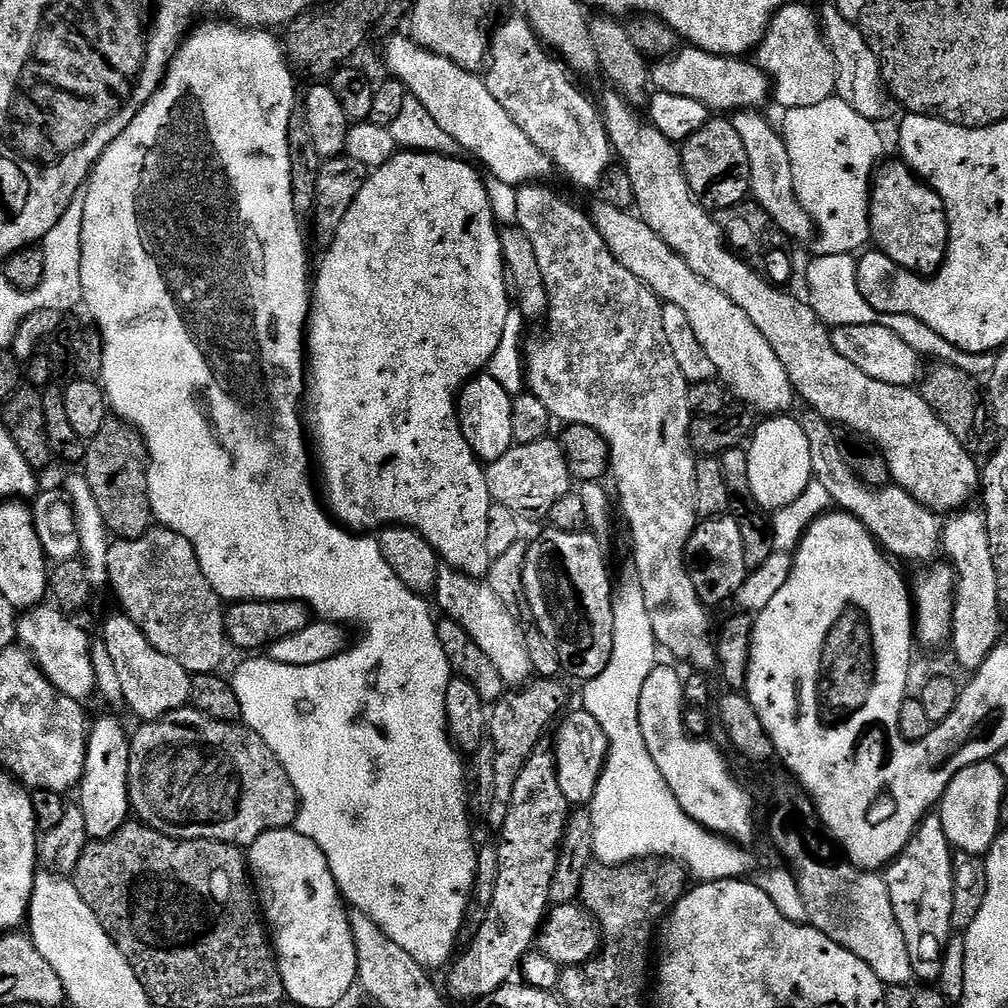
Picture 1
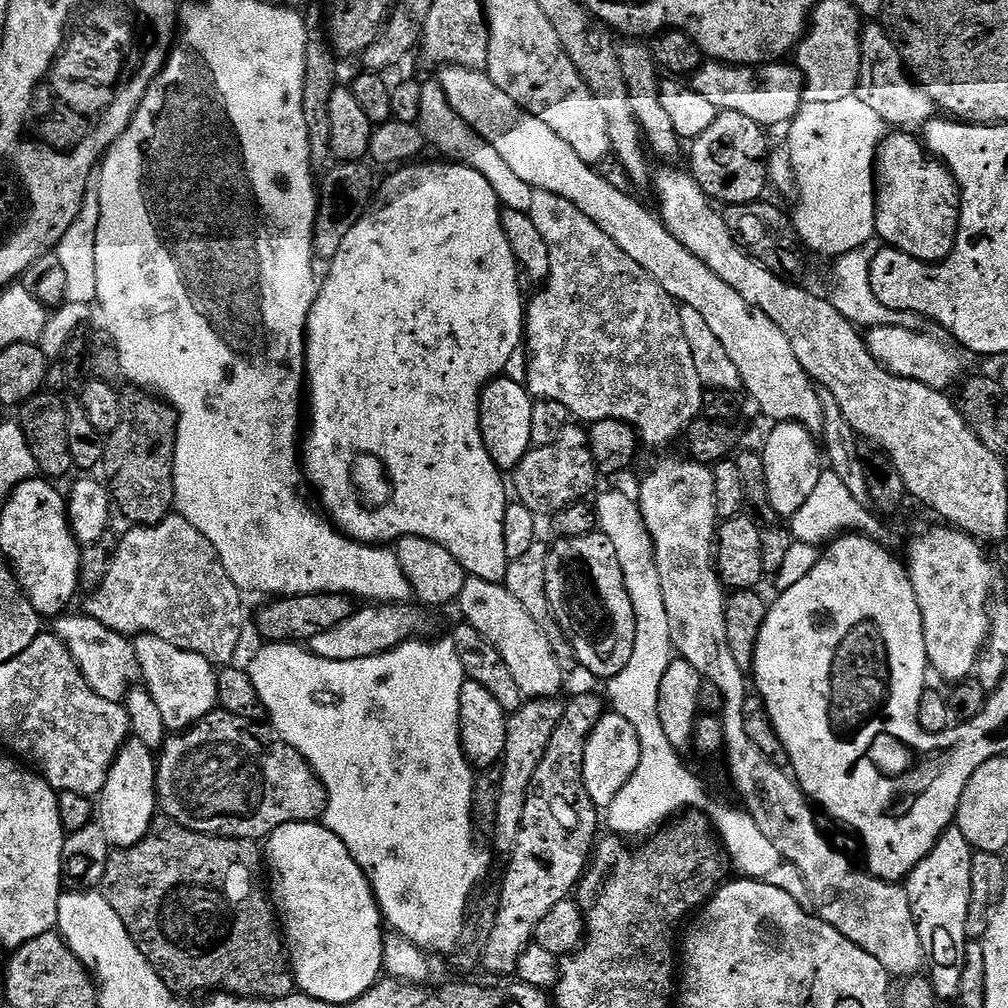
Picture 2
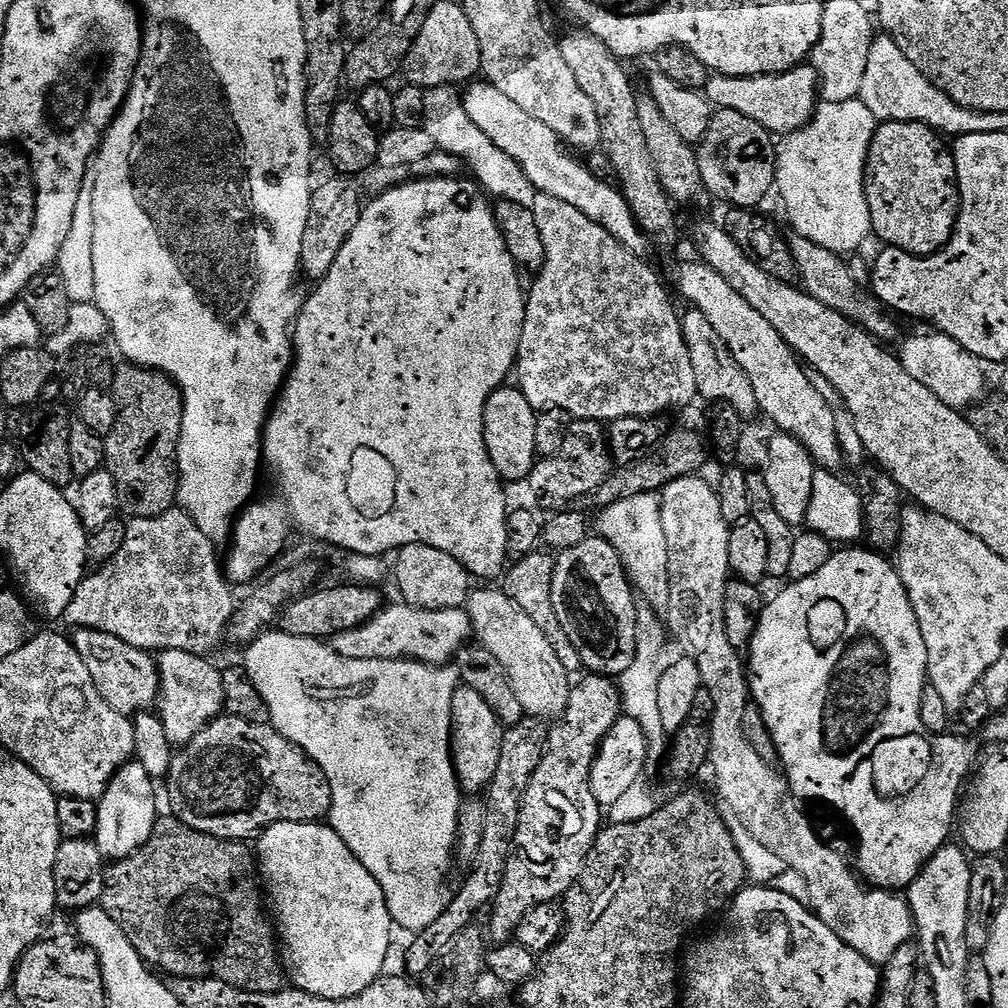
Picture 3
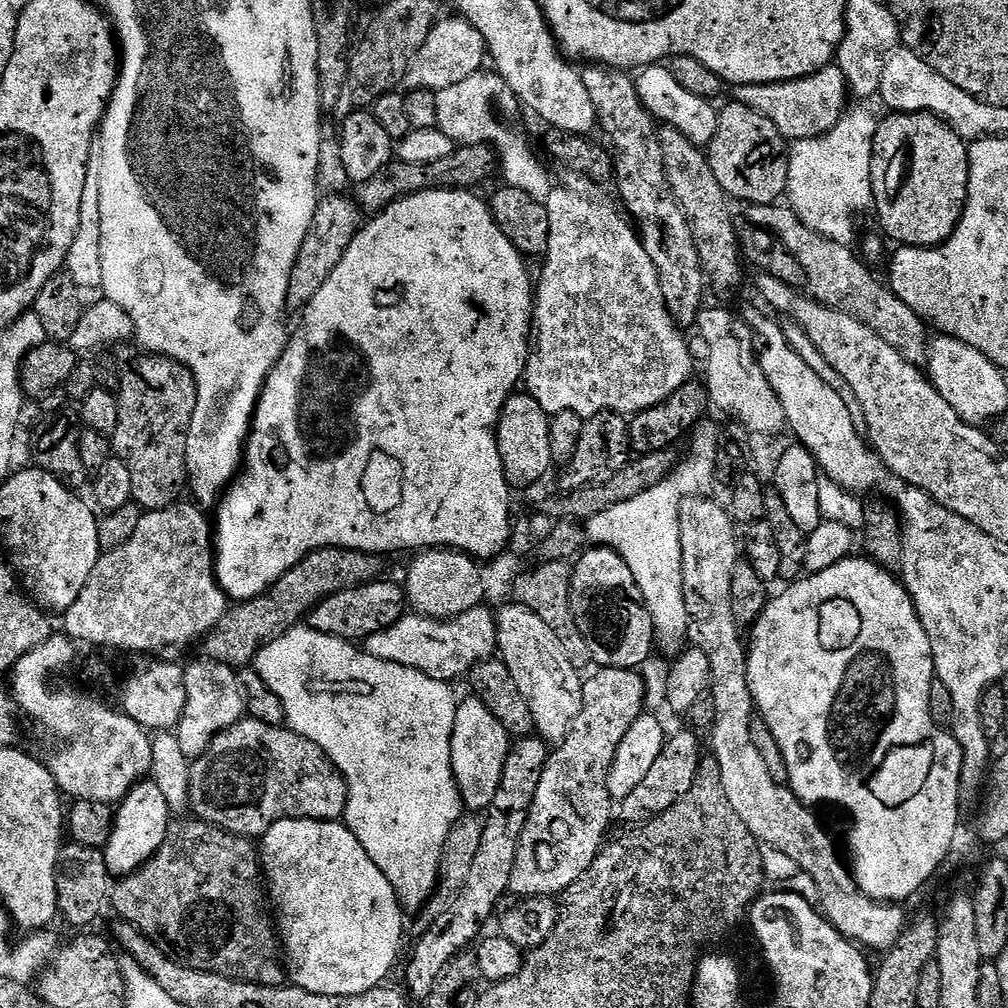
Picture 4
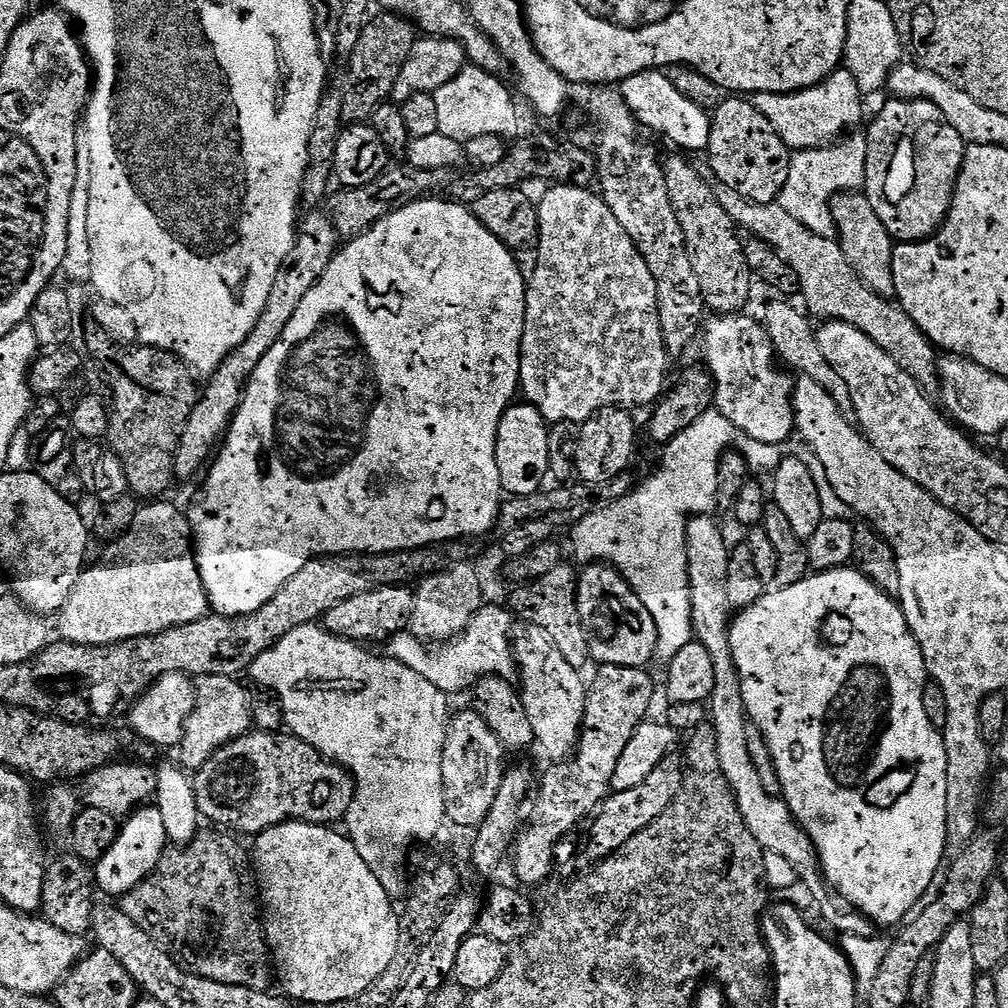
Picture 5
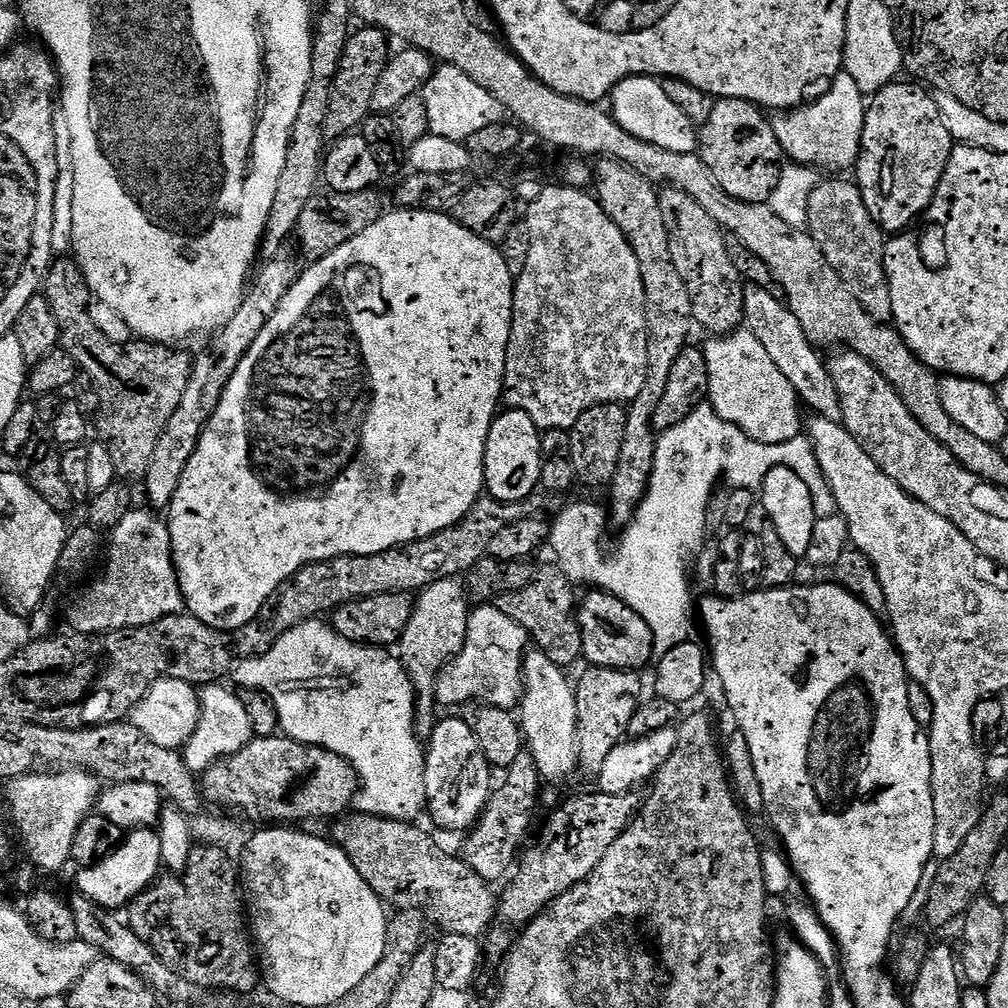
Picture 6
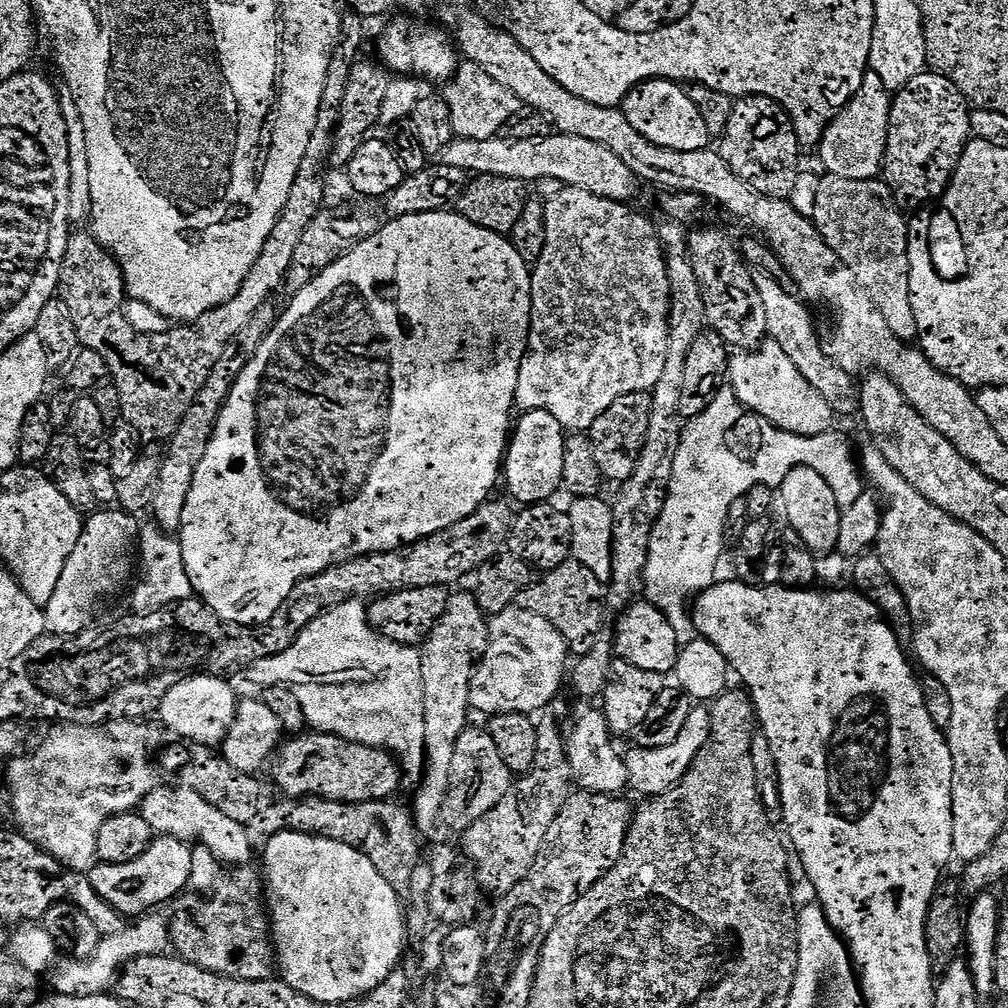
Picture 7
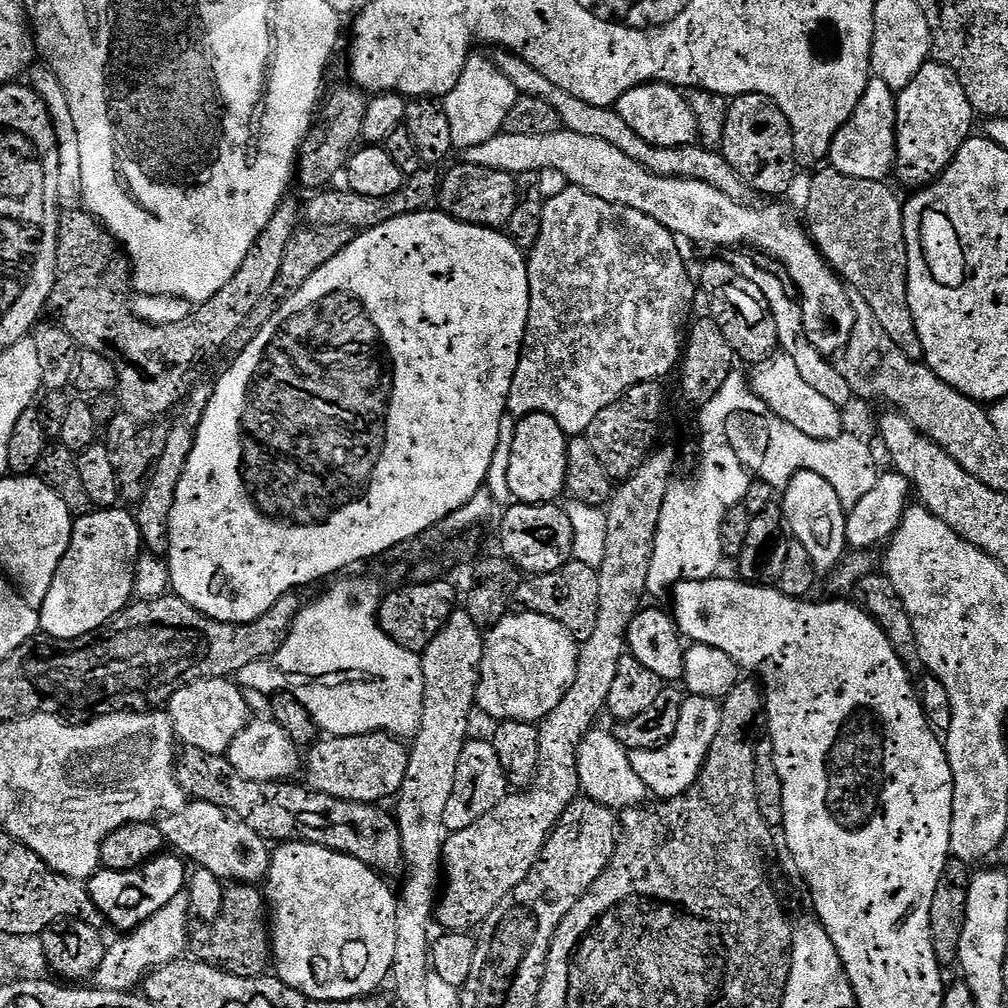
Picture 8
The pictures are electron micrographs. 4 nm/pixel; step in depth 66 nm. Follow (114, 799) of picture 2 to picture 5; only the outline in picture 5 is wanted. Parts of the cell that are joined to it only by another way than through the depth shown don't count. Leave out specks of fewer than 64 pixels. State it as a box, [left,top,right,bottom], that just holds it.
[94,806,170,898]

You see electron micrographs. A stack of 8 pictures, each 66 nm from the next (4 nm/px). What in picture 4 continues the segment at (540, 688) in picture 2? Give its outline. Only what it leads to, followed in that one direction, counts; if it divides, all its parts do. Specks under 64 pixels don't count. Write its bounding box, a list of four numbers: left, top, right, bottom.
[497,604,583,742]

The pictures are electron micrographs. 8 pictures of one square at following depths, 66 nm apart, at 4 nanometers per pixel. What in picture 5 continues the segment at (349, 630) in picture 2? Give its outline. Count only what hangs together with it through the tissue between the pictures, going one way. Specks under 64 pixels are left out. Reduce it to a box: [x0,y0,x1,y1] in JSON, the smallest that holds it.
[386,606,514,694]

